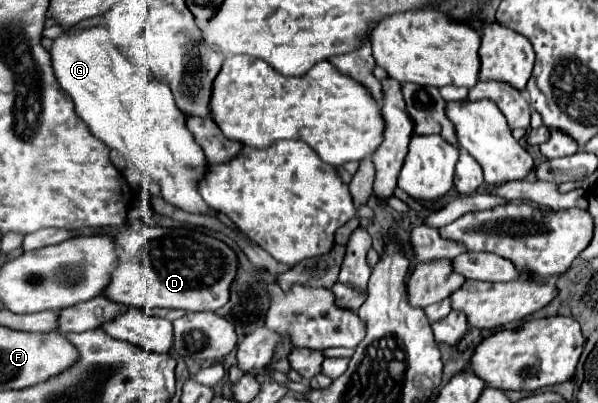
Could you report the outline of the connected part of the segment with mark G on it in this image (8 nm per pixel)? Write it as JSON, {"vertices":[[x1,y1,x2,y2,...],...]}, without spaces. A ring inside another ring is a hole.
{"vertices":[[64,27,52,41,50,55,58,83,72,97,78,117,100,141,122,153,128,165,158,181,162,197,168,203,190,213,212,215,200,193,196,193,196,181,208,165,206,157,192,133,188,133,184,113,176,107,168,85,138,67,132,57,120,53,104,27,86,27,80,31],[162,169,172,169,172,173]]}

